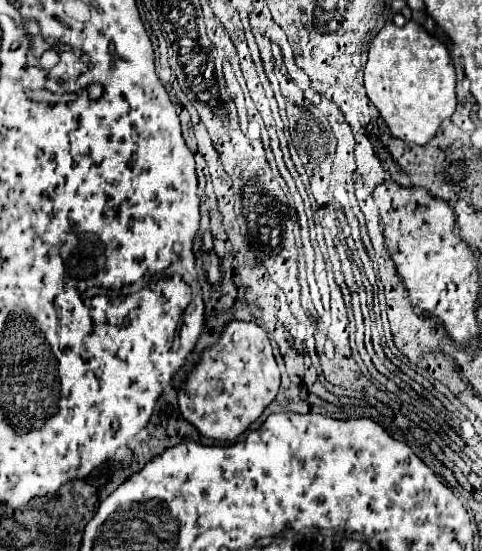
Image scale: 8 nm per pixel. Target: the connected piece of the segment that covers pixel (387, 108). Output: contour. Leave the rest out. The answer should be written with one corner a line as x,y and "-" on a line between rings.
408,20
404,26
388,22
374,36
364,68
364,86
392,136
404,142
426,144
442,120
450,118
456,110
454,60
446,44
430,36
414,20

